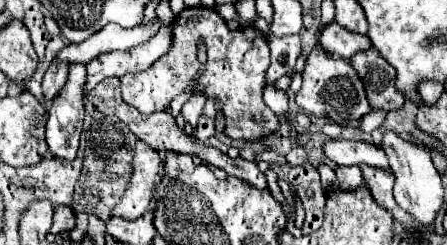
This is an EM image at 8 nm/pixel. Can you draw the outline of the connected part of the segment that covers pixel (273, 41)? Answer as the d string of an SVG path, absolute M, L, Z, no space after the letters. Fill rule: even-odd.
M288 35L288 37L268 37L270 49L272 49L272 65L266 73L268 83L278 81L282 75L294 71L296 59L300 55L300 37Z

